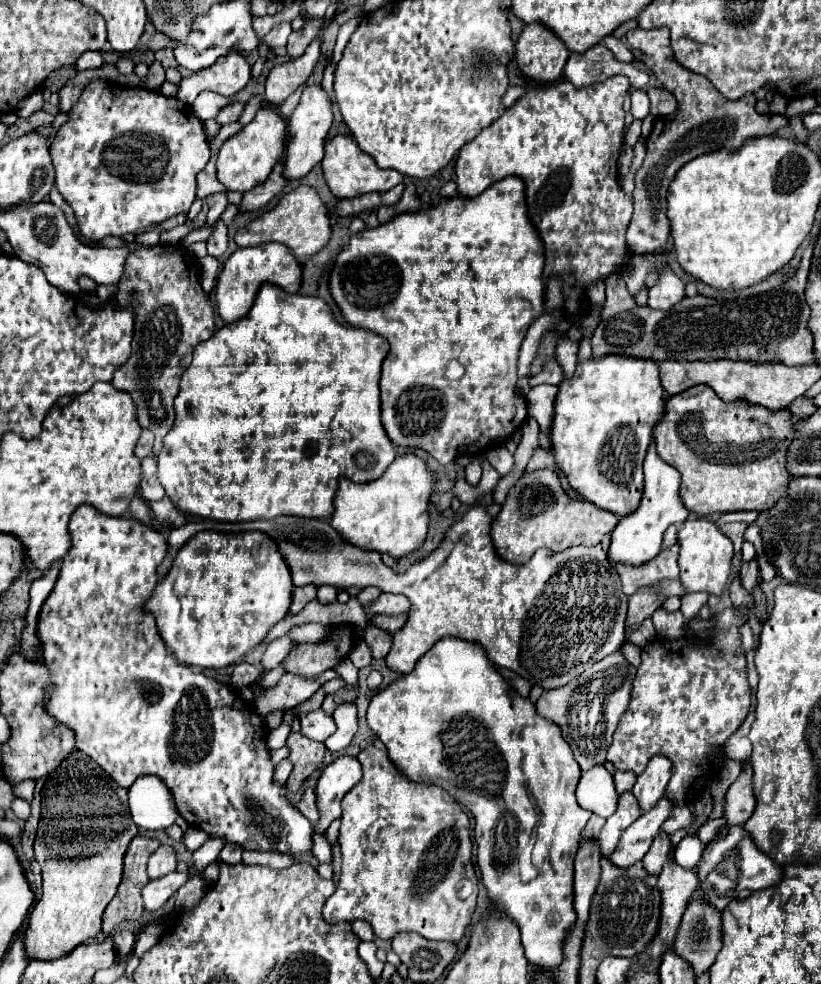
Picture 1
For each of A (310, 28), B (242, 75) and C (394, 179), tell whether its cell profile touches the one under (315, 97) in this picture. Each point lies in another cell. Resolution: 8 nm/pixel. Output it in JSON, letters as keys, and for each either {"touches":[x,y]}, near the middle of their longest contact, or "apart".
{"A":"apart","B":"apart","C":{"touches":[324,151]}}

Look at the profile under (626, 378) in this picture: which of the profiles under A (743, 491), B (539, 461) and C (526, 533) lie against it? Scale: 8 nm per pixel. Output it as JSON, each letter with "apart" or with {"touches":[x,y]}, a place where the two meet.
{"A":{"touches":[661,418]},"B":{"touches":[555,456]},"C":{"touches":[600,507]}}

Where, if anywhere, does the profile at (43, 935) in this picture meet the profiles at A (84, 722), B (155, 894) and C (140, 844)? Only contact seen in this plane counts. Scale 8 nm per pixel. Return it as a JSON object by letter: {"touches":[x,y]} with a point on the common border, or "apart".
{"A":{"touches":[102,768]},"B":"apart","C":{"touches":[119,882]}}

